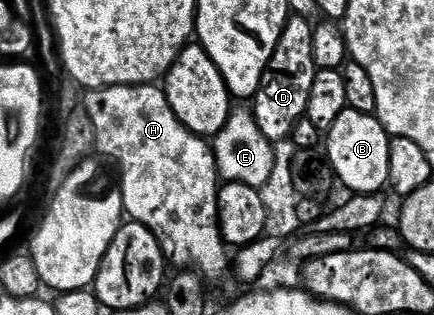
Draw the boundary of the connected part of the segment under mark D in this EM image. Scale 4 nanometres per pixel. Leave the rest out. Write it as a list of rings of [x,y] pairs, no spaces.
[[[290,16],[285,21],[283,32],[279,36],[279,44],[265,70],[263,80],[259,84],[259,92],[251,109],[259,124],[259,132],[267,136],[274,144],[286,141],[292,135],[294,126],[305,117],[307,100],[311,100],[311,84],[315,84],[317,65],[315,52],[311,52],[314,23],[307,18]]]

